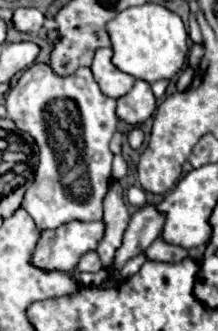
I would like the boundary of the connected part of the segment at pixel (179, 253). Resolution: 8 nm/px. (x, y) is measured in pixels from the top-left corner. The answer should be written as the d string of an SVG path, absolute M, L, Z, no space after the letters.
M160 238L156 242L152 242L152 246L148 246L148 250L144 254L148 260L154 260L154 262L180 262L188 256L188 252L184 248L166 244Z

